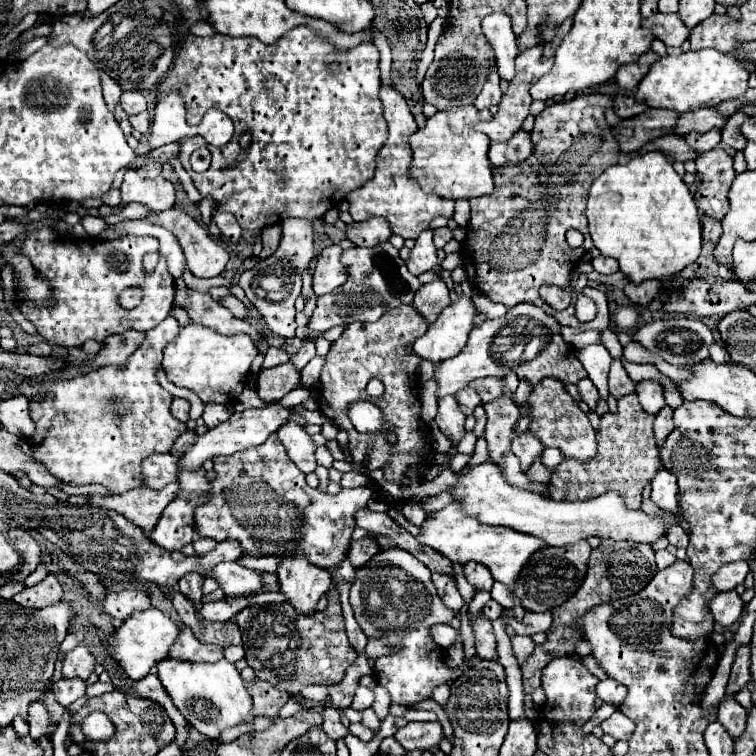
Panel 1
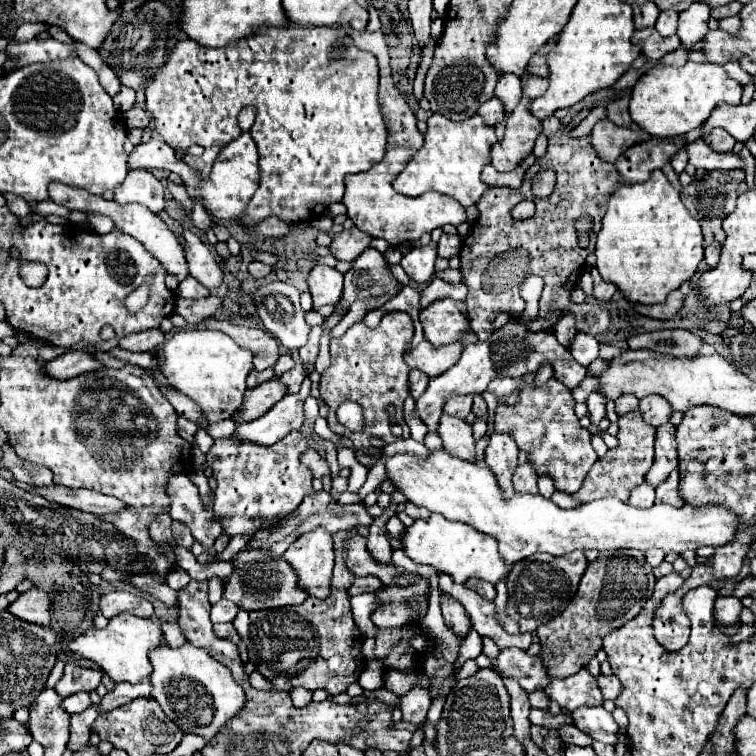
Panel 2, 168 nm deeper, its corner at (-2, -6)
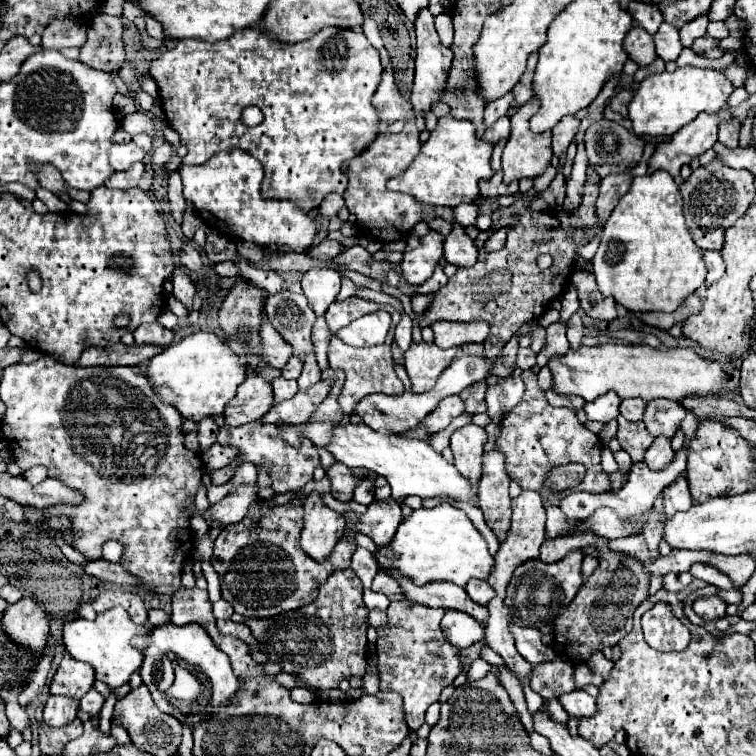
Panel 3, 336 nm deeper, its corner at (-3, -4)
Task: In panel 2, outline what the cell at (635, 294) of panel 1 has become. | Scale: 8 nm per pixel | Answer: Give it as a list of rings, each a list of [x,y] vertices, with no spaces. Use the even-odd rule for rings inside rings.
[[[672,291],[666,299],[666,303],[658,303],[658,305],[634,305],[634,309],[640,315],[652,317],[652,319],[672,319],[684,305],[684,295],[680,291]]]

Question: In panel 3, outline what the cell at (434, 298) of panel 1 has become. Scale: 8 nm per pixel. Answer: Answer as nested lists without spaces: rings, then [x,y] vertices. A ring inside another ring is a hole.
[[[437,321],[431,325],[431,329],[435,333],[435,345],[441,349],[463,343],[483,343],[489,335],[487,321]]]

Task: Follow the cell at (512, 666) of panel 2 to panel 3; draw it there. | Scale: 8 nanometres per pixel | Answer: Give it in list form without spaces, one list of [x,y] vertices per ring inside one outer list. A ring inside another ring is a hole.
[[[559,657],[547,663],[533,665],[531,689],[543,699],[561,697],[563,693],[573,691],[573,665],[569,661],[561,661]]]

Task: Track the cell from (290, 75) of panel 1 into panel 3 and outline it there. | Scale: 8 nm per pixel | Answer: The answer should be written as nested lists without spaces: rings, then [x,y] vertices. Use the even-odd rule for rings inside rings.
[[[249,27],[249,29],[241,29],[237,31],[233,37],[225,39],[225,41],[217,41],[217,43],[205,43],[205,41],[195,41],[195,39],[181,39],[173,49],[165,51],[159,59],[153,61],[151,69],[149,69],[151,77],[155,79],[157,87],[159,87],[159,103],[163,107],[163,113],[169,121],[169,125],[179,133],[181,143],[189,149],[189,153],[183,157],[185,163],[205,163],[207,159],[211,159],[215,153],[219,151],[227,151],[233,147],[245,149],[249,151],[253,157],[257,157],[263,163],[265,169],[265,179],[263,179],[263,197],[265,199],[281,199],[281,201],[293,201],[295,205],[299,205],[303,211],[311,211],[315,207],[319,207],[319,203],[329,195],[329,193],[339,193],[343,195],[343,191],[347,189],[347,175],[343,173],[343,163],[357,157],[357,153],[361,153],[363,149],[367,149],[371,145],[373,139],[377,139],[379,133],[379,117],[375,107],[371,105],[371,97],[379,85],[381,79],[381,61],[379,61],[379,53],[377,49],[367,41],[367,37],[361,31],[355,29],[337,29],[337,27],[325,27],[321,29],[315,37],[301,41],[301,43],[283,43],[277,41],[273,37],[269,37],[263,29],[259,27]],[[247,105],[257,105],[265,119],[261,125],[257,127],[245,127],[243,123],[239,123],[239,111]]]

